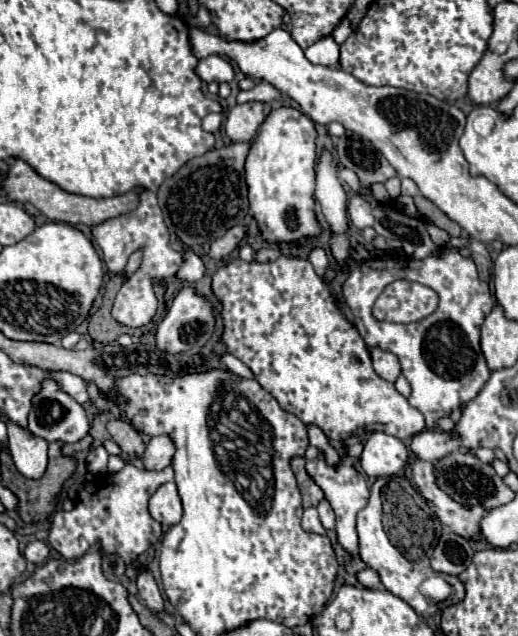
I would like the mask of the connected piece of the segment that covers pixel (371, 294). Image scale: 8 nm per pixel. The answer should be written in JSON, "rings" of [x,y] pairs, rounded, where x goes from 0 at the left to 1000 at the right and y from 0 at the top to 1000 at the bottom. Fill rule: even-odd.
{"rings":[[[851,388],[847,398],[832,398],[820,407],[786,407],[782,420],[755,426],[720,423],[712,414],[689,414],[658,451],[658,467],[701,536],[712,546],[766,558],[774,583],[793,602],[790,634],[817,649],[824,675],[836,675],[847,656],[859,656],[875,643],[886,643],[909,631],[944,596],[948,583],[925,546],[925,514],[940,492],[956,483],[956,473],[948,467],[940,442],[925,436],[913,407],[898,404],[886,388]],[[766,439],[832,451],[847,464],[844,489],[817,498],[813,505],[786,511],[736,508],[720,502],[716,483],[724,470],[751,445]]]}

